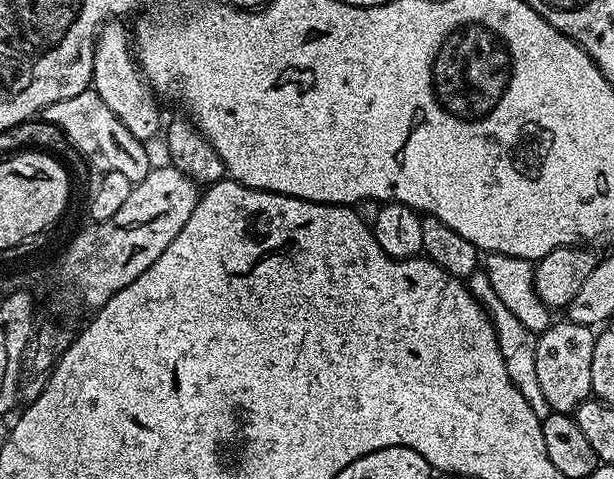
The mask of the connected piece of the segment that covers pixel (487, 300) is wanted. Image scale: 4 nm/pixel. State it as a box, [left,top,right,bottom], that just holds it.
[465,267,552,419]

